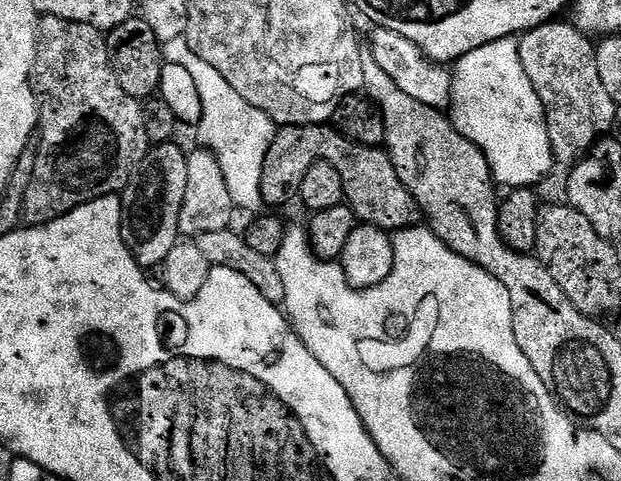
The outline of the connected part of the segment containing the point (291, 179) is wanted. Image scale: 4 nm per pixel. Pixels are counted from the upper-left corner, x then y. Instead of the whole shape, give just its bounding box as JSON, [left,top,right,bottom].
[261,124,422,234]

